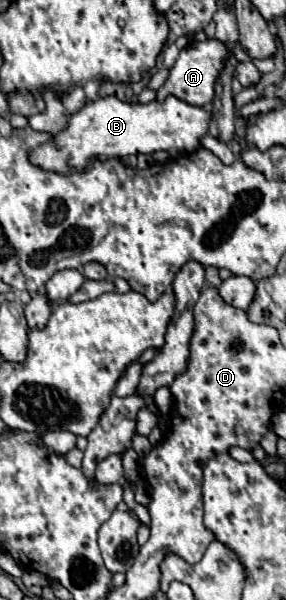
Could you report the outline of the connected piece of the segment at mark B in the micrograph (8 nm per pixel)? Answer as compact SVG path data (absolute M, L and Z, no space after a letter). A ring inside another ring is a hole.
M173 95L165 103L125 103L117 97L99 97L97 101L87 101L77 113L67 115L67 127L51 135L49 141L29 149L29 161L43 171L53 173L81 173L91 161L169 151L173 157L189 155L199 147L199 139L207 133L209 113L203 107L193 107Z

